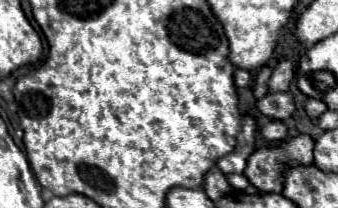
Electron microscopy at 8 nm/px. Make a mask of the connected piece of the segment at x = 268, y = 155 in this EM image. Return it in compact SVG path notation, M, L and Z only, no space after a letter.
M299 134L295 140L285 142L277 148L259 148L255 150L249 160L247 160L247 168L245 168L245 176L247 180L259 190L259 192L281 192L283 190L283 182L281 182L281 174L291 166L291 164L311 164L313 160L313 146L315 140L309 134Z

